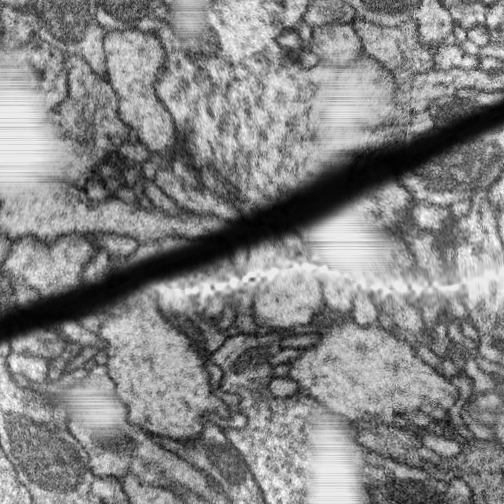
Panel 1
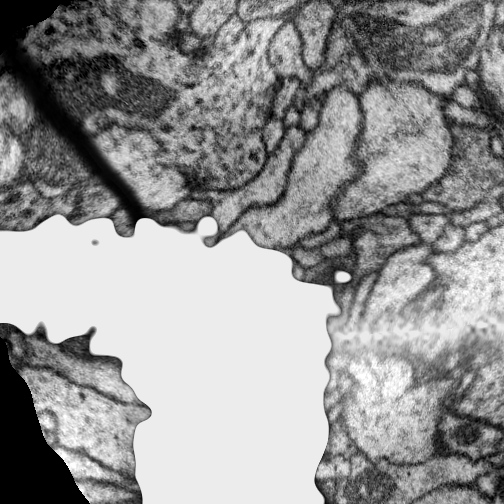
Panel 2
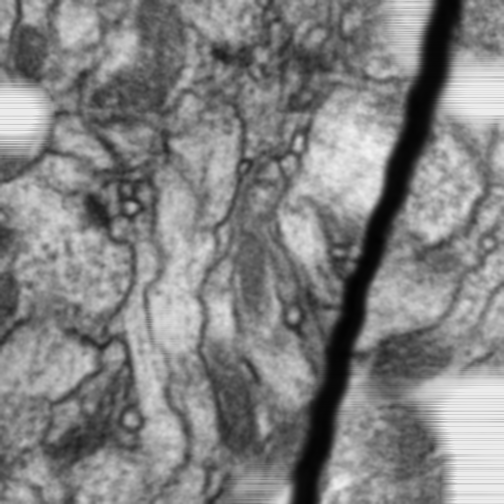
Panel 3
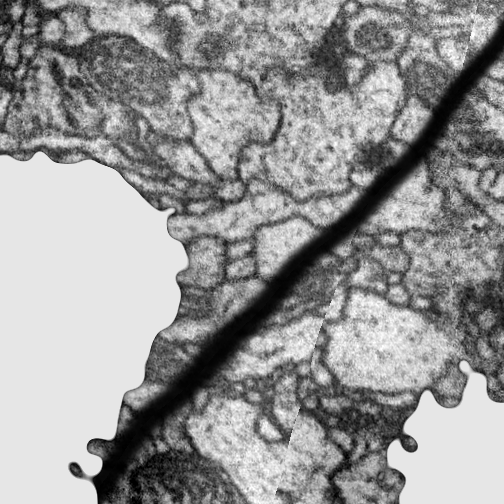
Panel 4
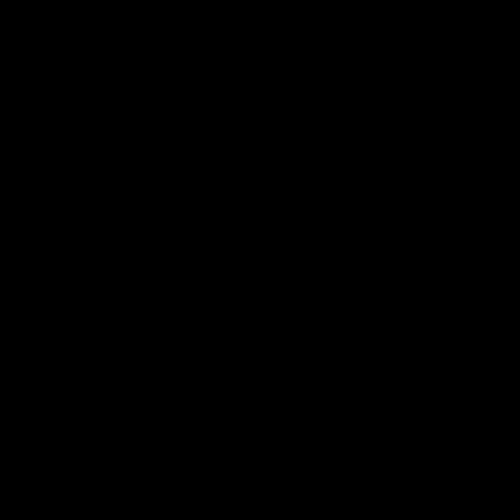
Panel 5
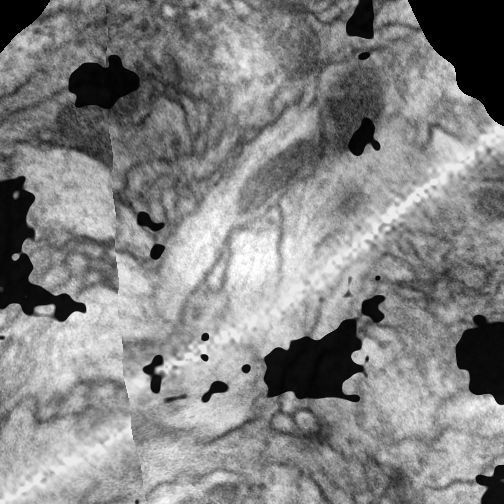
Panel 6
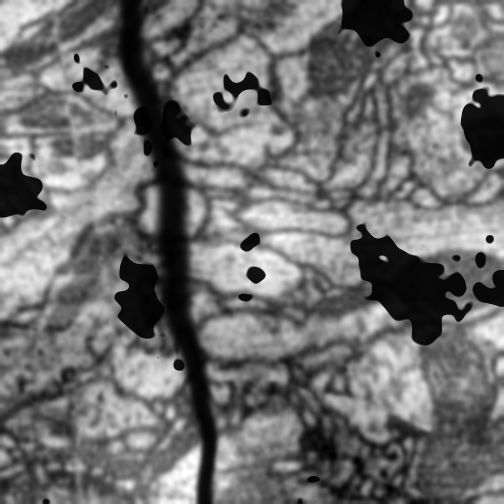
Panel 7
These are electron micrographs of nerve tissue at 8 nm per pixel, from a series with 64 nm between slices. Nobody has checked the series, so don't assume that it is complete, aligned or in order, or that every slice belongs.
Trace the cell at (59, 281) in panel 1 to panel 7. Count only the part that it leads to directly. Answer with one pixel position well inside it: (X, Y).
(278, 215)

